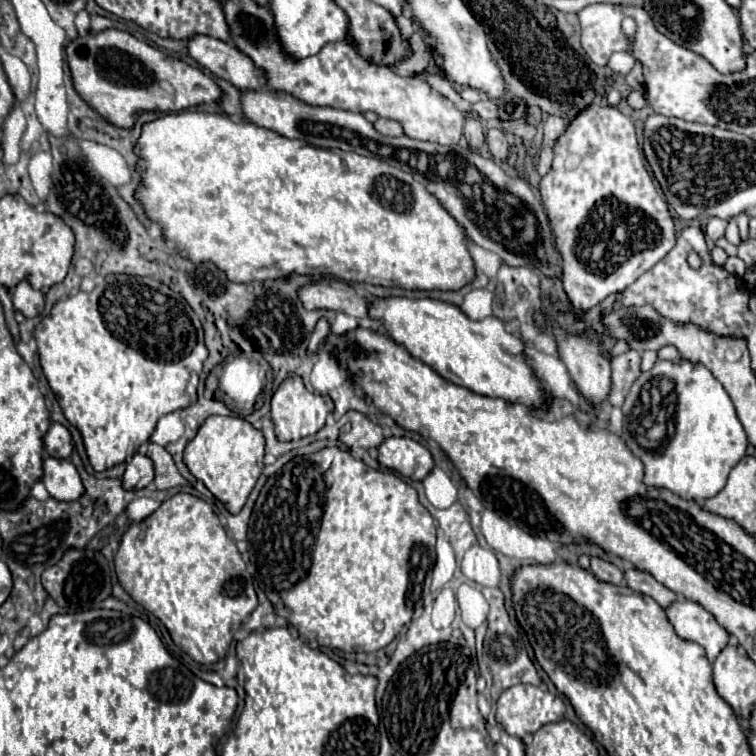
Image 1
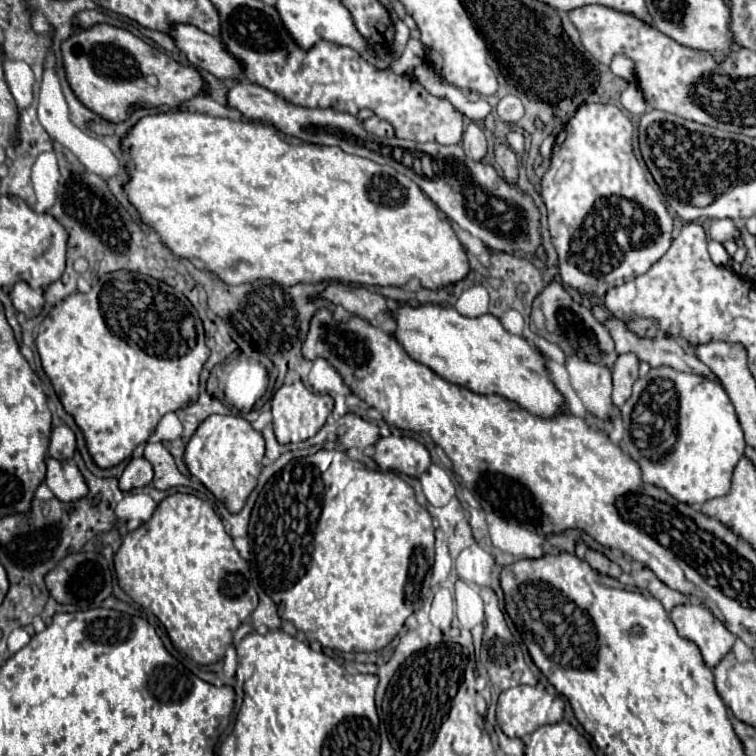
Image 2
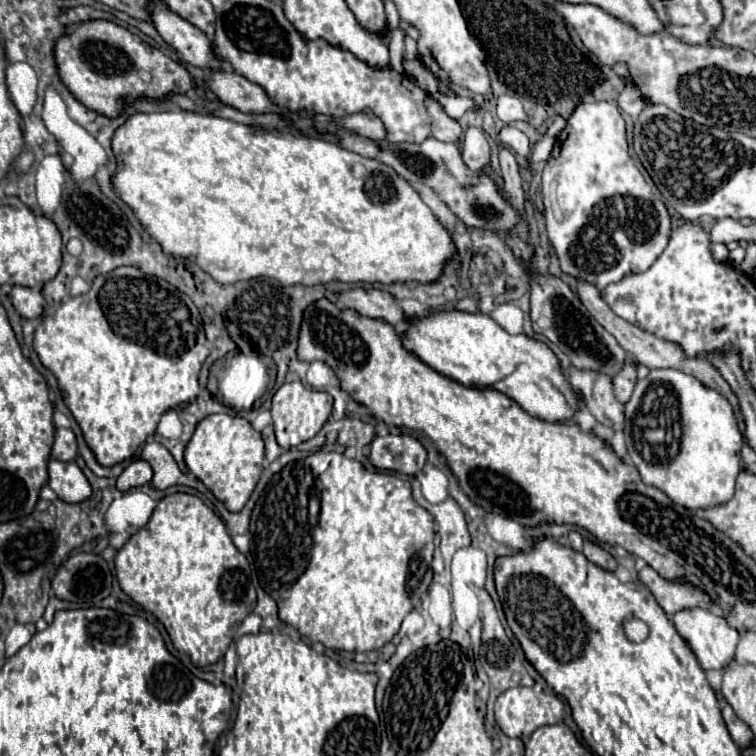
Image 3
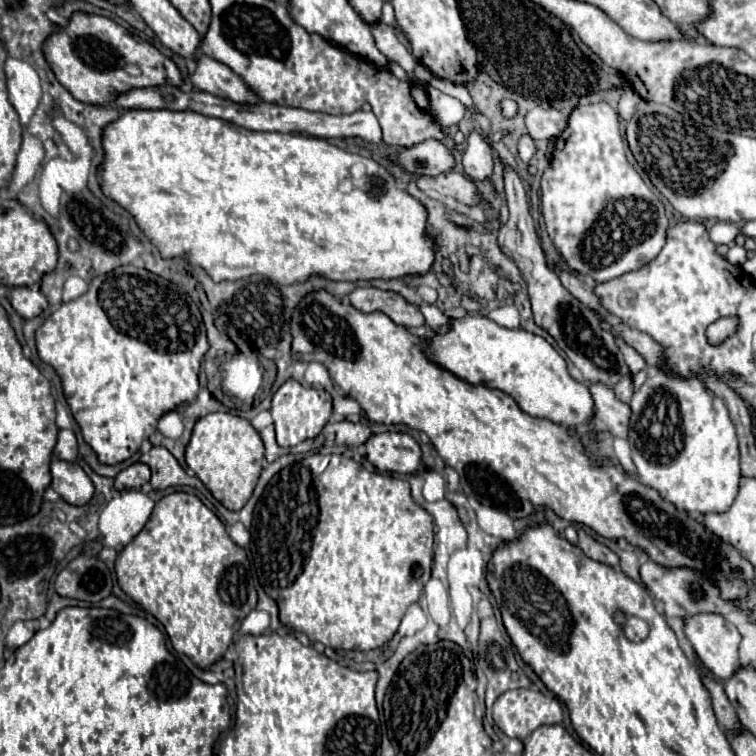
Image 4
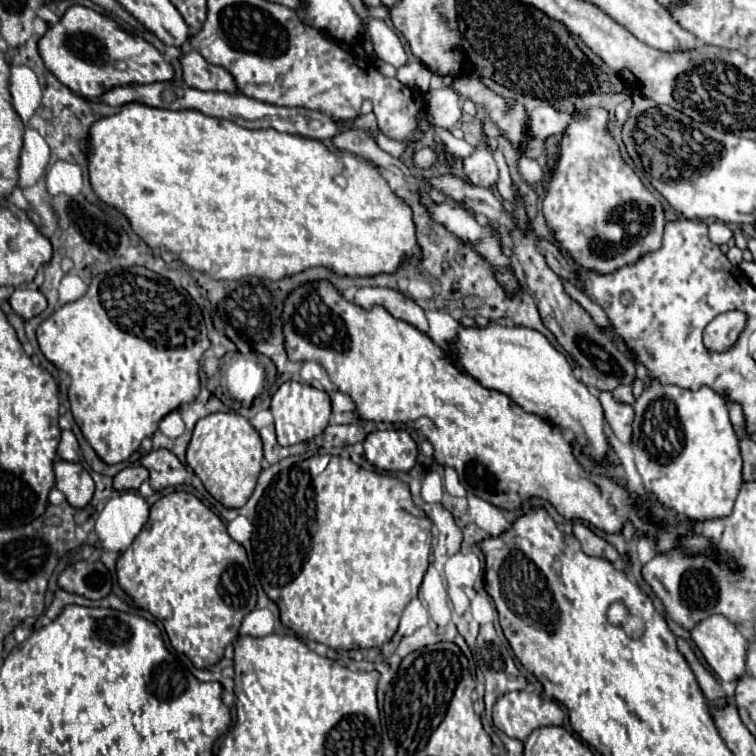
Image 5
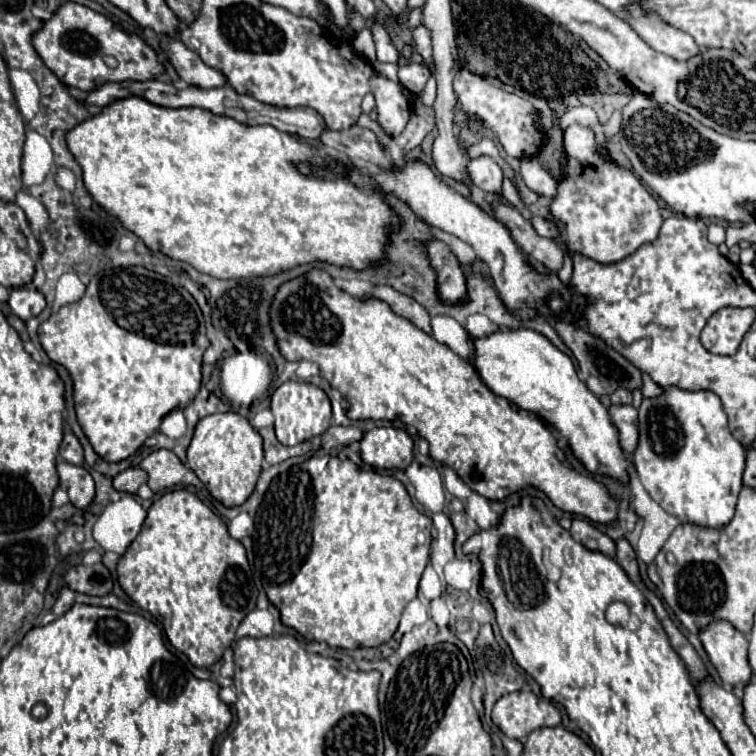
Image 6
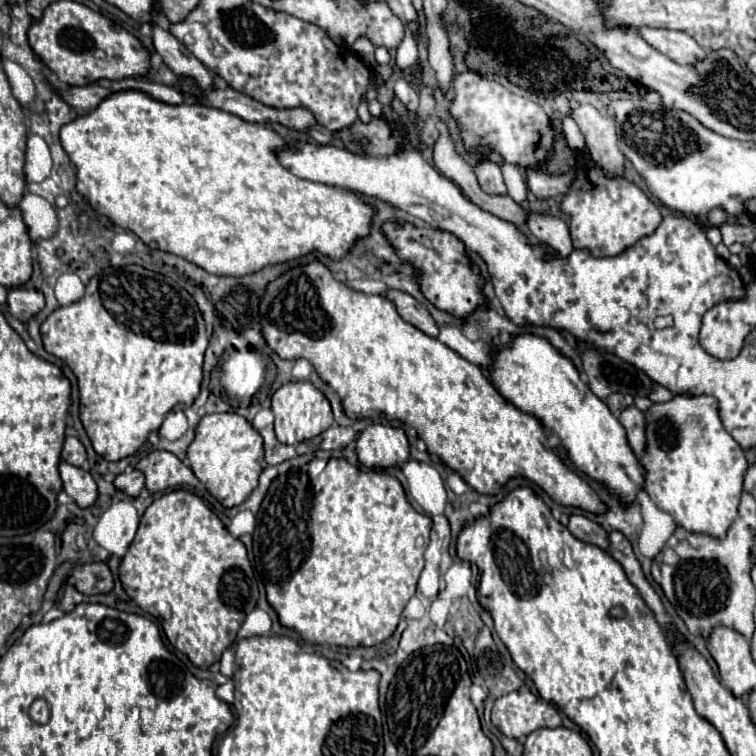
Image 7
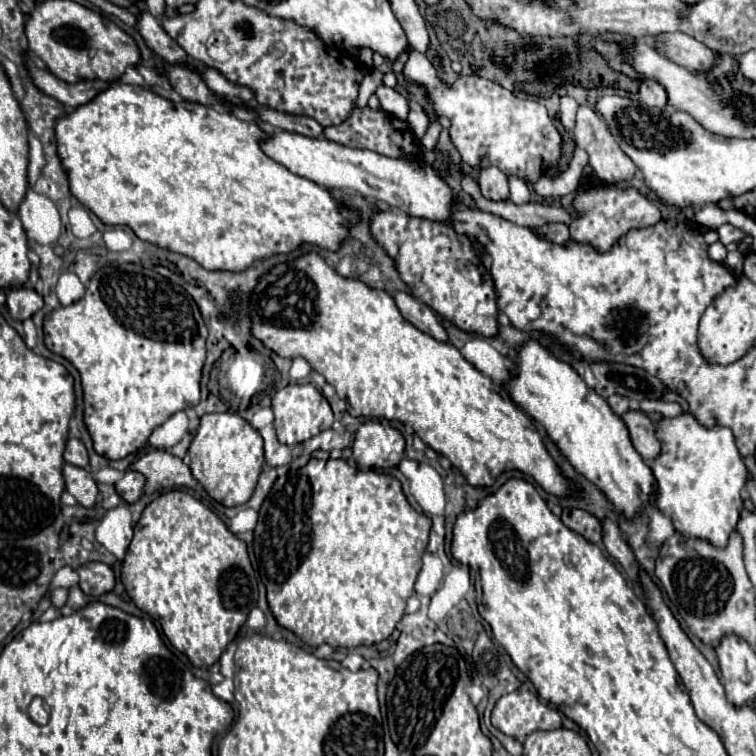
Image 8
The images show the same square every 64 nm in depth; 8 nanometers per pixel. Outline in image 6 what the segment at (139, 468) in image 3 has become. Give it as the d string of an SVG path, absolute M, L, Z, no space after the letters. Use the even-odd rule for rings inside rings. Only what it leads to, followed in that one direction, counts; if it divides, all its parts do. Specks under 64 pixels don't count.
M126 468L118 476L114 476L114 488L118 492L136 494L138 488L140 488L140 484L144 484L146 480L148 480L148 474L142 468Z

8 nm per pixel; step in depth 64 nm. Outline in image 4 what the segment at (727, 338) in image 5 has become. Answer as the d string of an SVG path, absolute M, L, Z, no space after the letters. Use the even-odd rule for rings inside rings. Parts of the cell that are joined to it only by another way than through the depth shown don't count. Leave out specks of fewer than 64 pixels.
M724 318L724 320L716 320L714 324L710 324L706 334L708 334L710 344L720 344L732 332L736 332L736 318Z

